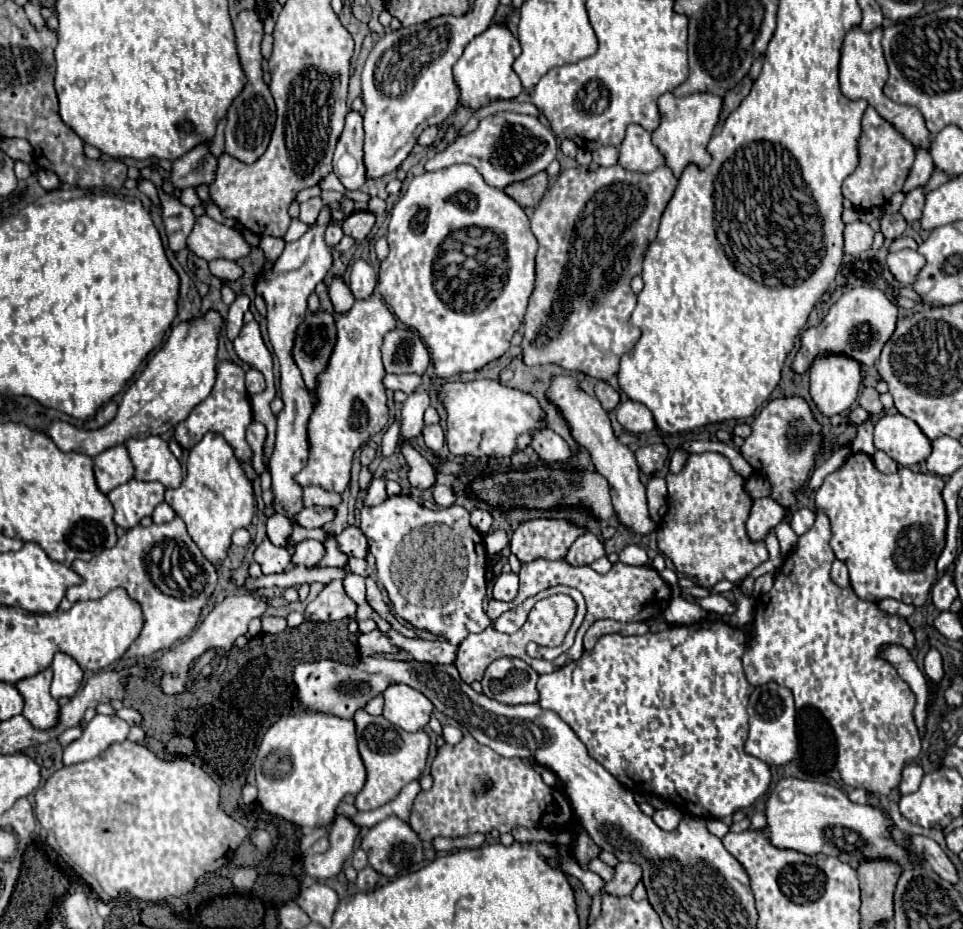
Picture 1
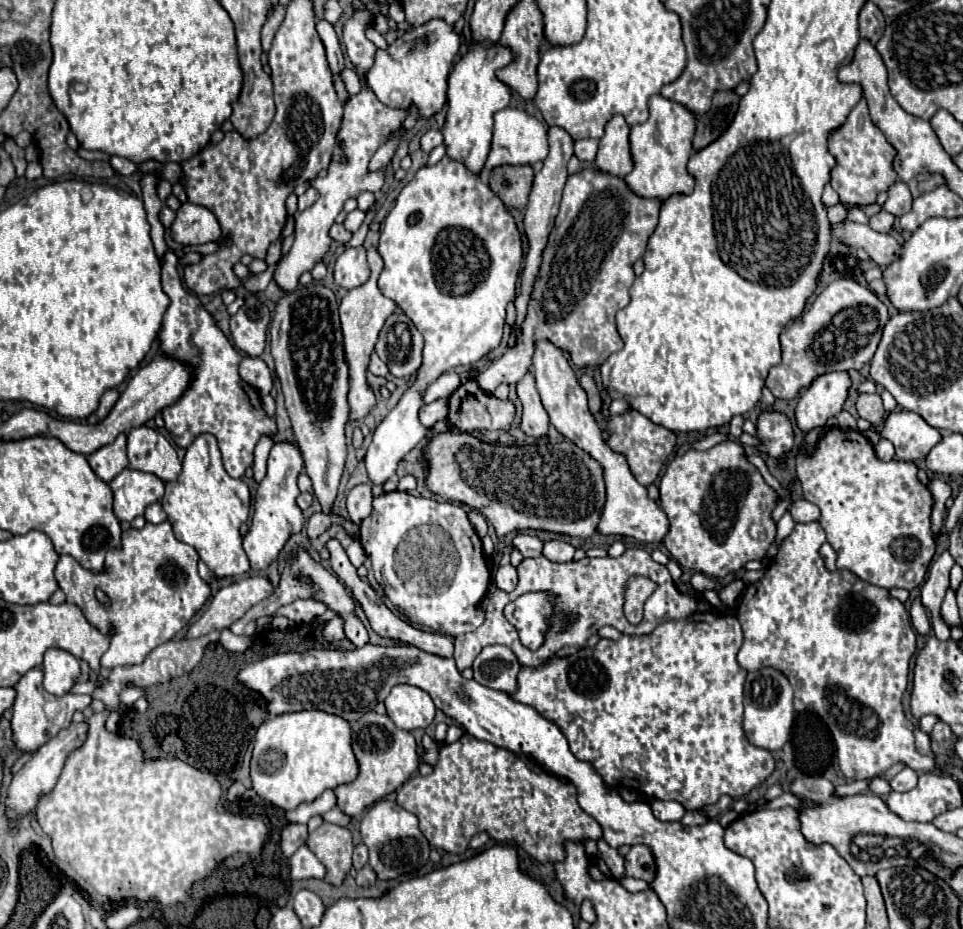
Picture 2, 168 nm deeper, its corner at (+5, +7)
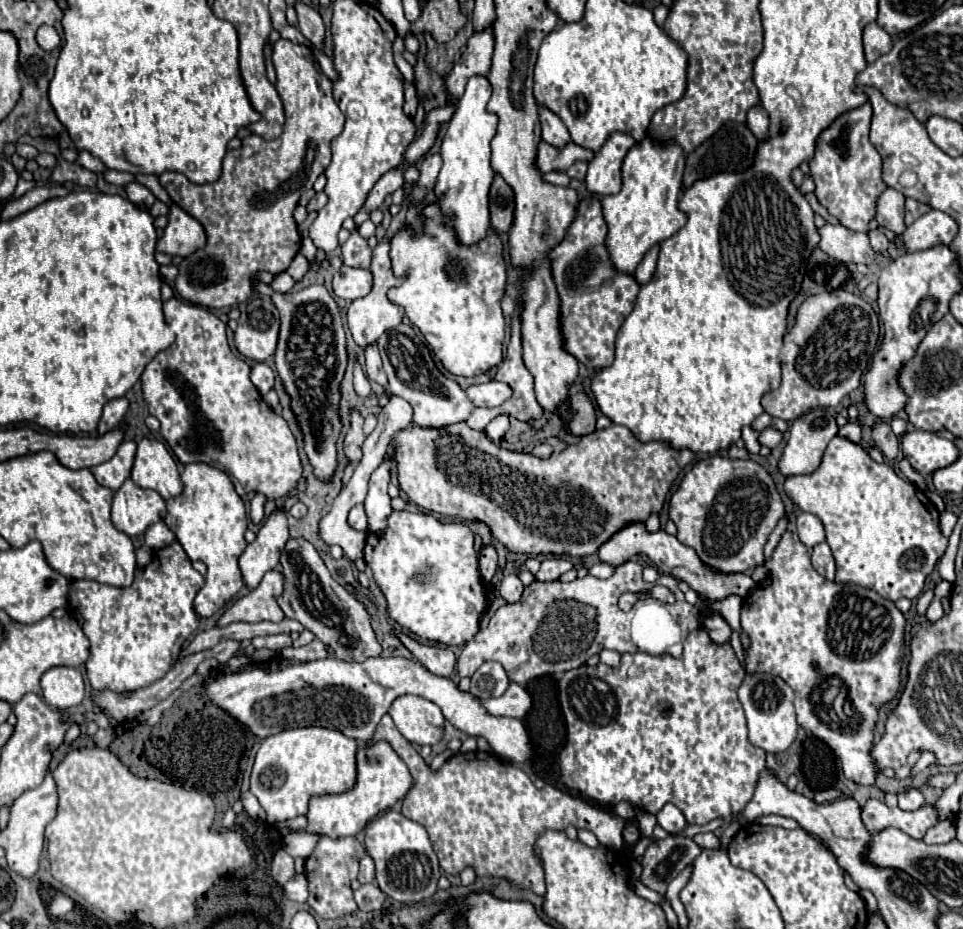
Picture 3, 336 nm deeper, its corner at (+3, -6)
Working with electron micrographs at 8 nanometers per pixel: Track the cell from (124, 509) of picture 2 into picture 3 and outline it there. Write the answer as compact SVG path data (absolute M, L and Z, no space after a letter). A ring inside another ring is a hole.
M127 479L119 491L115 491L111 521L129 537L143 535L145 529L165 517L165 501L153 489L143 489Z

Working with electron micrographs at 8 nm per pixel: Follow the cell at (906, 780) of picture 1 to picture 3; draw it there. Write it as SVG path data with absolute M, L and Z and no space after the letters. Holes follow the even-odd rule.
M919 789L901 791L901 793L897 793L897 797L899 797L899 807L905 809L905 811L915 811L915 809L919 809L925 803L925 799L923 799Z

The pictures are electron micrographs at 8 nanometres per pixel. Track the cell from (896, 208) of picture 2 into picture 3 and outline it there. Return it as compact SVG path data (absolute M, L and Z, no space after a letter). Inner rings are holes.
M885 189L877 201L877 221L895 235L905 231L905 195L895 189Z

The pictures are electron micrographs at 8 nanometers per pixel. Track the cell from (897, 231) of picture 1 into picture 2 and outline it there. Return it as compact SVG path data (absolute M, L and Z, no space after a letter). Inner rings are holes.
M879 212L877 216L871 216L869 218L869 226L875 230L875 232L889 232L891 226L893 226L893 216L889 212Z

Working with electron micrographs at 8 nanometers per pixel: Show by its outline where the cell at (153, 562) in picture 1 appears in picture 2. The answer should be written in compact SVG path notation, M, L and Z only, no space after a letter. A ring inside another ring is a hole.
M147 522L143 530L131 528L123 532L121 548L113 548L107 554L109 570L103 574L93 574L77 564L75 558L61 556L55 568L55 578L65 592L67 602L81 608L85 618L99 632L109 636L109 650L101 656L101 666L111 670L115 666L141 664L153 648L183 630L207 602L209 584L203 582L197 572L199 556L195 548L179 542L173 536L169 522ZM97 588L107 594L109 608L95 598Z

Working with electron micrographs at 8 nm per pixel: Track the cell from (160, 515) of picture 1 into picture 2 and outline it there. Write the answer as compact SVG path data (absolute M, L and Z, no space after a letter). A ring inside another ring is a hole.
M157 502L157 504L151 504L151 506L145 510L145 520L151 522L151 524L161 524L161 522L167 520L167 514L163 512L161 504Z

